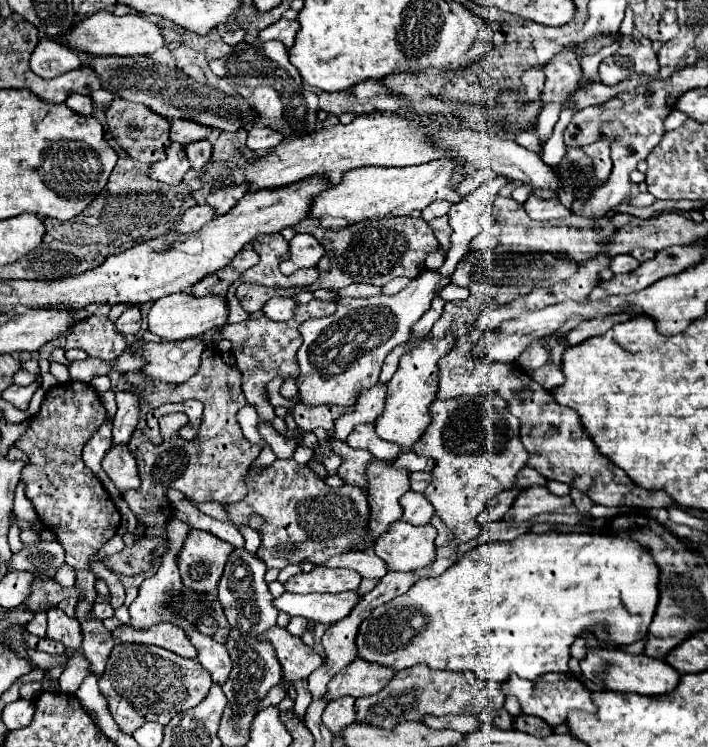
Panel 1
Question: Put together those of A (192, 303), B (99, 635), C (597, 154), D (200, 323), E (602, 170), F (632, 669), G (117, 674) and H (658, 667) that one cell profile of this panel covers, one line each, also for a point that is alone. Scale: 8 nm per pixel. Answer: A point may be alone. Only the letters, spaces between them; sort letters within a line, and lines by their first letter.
A D
B
C E
F H
G

